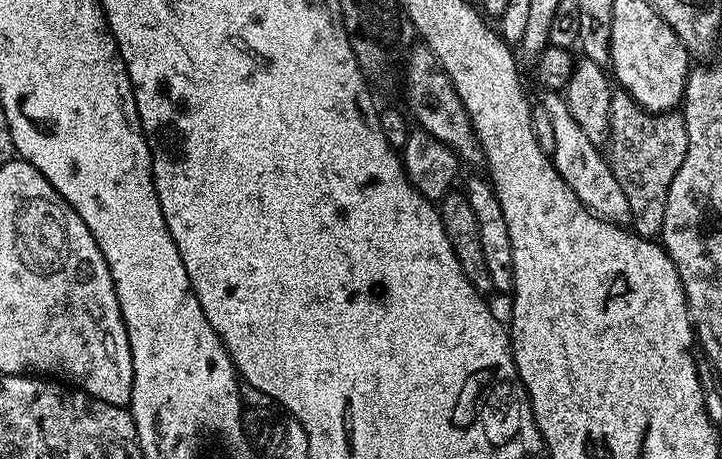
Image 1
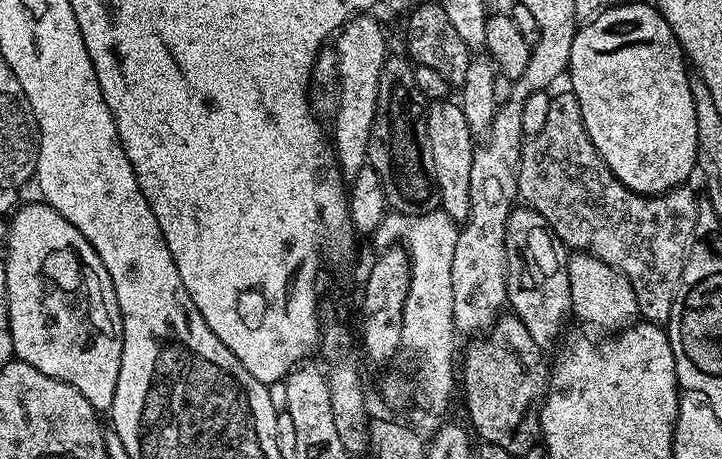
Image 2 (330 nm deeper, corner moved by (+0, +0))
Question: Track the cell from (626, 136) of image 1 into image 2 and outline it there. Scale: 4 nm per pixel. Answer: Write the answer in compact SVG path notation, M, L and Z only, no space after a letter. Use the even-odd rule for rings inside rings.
M570 90L551 97L546 126L536 136L525 139L524 147L520 149L516 187L519 199L546 218L561 244L586 252L618 269L634 290L637 313L649 324L667 325L682 282L684 263L688 261L688 249L694 243L702 208L696 205L696 196L690 189L681 186L671 192L663 192L661 196L640 196L622 186L622 182L614 178L610 166L606 166L602 154L598 154L594 142L590 142L590 134L586 134L586 126L582 122L578 98Z

